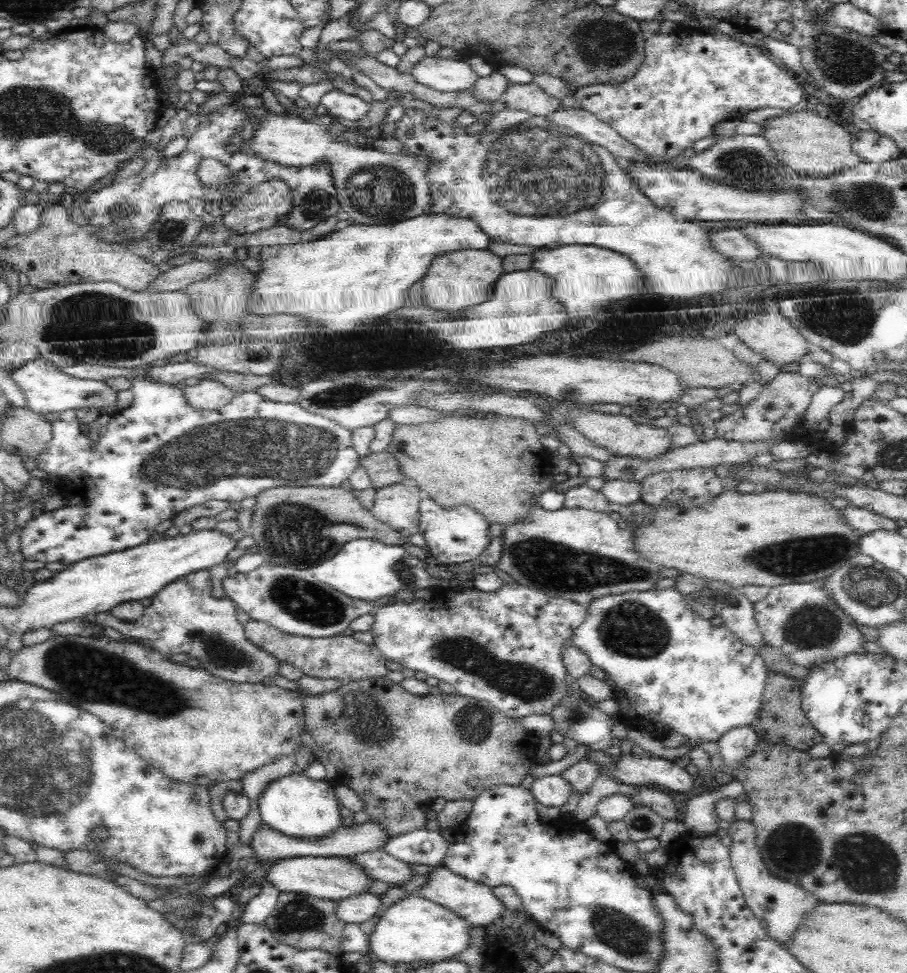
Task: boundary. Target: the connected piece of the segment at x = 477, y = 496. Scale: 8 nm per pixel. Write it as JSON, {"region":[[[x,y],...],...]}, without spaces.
{"region":[[[456,411],[444,413],[435,421],[424,424],[394,426],[392,438],[385,452],[396,459],[399,473],[412,481],[423,496],[434,499],[445,509],[456,505],[469,505],[488,520],[488,524],[512,525],[528,510],[520,506],[532,506],[532,494],[546,491],[554,479],[551,478],[551,463],[548,451],[542,448],[540,435],[532,422],[522,417],[511,417],[489,413],[480,418],[460,415]]]}

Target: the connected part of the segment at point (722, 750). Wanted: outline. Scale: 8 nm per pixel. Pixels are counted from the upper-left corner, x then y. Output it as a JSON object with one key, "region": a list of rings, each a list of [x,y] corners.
{"region":[[[739,726],[724,733],[717,742],[719,754],[724,759],[724,770],[734,772],[738,762],[748,756],[759,739],[756,731],[750,726]]]}

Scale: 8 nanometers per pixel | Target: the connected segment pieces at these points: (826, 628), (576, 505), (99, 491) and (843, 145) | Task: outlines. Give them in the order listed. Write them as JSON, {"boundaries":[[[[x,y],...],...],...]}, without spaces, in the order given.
{"boundaries":[[[[822,579],[814,582],[784,583],[769,590],[760,602],[753,603],[754,616],[762,634],[762,641],[770,648],[777,649],[797,666],[804,669],[810,666],[828,665],[850,655],[866,654],[862,650],[862,634],[854,628],[850,615],[846,615],[842,607],[838,607],[830,593],[822,587]]],[[[585,483],[572,486],[563,494],[563,506],[569,509],[597,510],[612,515],[616,508],[616,503],[608,502],[600,491],[590,489]]],[[[130,380],[132,383],[131,391],[133,392],[132,404],[122,410],[116,412],[109,424],[101,428],[98,440],[93,440],[81,430],[76,416],[75,410],[67,410],[59,413],[57,422],[51,424],[52,435],[50,440],[46,442],[46,446],[38,452],[38,456],[32,457],[31,462],[35,462],[34,468],[41,470],[47,474],[47,478],[54,476],[60,486],[60,496],[64,498],[65,503],[62,508],[50,512],[43,512],[38,518],[30,519],[26,526],[21,530],[20,551],[26,560],[40,560],[40,562],[60,562],[64,565],[79,561],[80,559],[112,554],[120,552],[127,548],[140,546],[144,542],[150,540],[156,530],[158,524],[172,520],[176,514],[190,510],[194,506],[200,506],[208,500],[222,500],[224,502],[240,502],[244,498],[254,498],[263,490],[283,487],[283,486],[314,486],[314,487],[338,487],[341,482],[348,479],[349,476],[359,466],[360,458],[355,453],[354,446],[351,445],[352,432],[348,428],[340,427],[340,424],[332,422],[331,419],[324,415],[311,414],[303,407],[294,406],[292,403],[276,402],[268,398],[264,399],[258,391],[242,391],[237,392],[232,402],[220,406],[219,410],[196,409],[188,405],[183,391],[170,384],[156,384],[149,380]]],[[[795,109],[780,116],[767,117],[759,123],[759,126],[762,139],[772,149],[776,161],[788,164],[792,170],[796,170],[796,173],[802,173],[808,178],[835,176],[842,168],[850,169],[862,162],[860,156],[852,151],[852,134],[813,111]]]]}

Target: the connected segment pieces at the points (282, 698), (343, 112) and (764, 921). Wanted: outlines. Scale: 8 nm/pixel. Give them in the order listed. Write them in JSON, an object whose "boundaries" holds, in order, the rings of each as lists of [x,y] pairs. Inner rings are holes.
{"boundaries":[[[[105,635],[100,639],[88,639],[82,637],[67,637],[58,636],[34,644],[34,646],[26,647],[18,651],[10,660],[9,667],[6,670],[8,678],[16,679],[17,681],[27,683],[28,685],[35,685],[39,688],[56,692],[61,699],[76,709],[88,711],[96,715],[102,722],[107,723],[108,726],[118,728],[126,733],[125,744],[132,749],[135,754],[138,754],[145,762],[148,762],[153,768],[160,770],[165,777],[170,777],[181,783],[189,785],[196,785],[204,788],[210,782],[226,782],[227,780],[240,780],[244,774],[248,774],[250,770],[256,770],[262,764],[274,762],[280,756],[292,754],[291,752],[300,743],[300,732],[304,724],[303,698],[296,692],[279,688],[278,686],[265,686],[263,683],[236,683],[224,680],[223,678],[209,674],[206,670],[199,670],[190,668],[185,663],[177,663],[172,660],[171,656],[165,657],[157,653],[151,646],[143,646],[138,642],[133,642],[131,639],[110,640]],[[226,696],[236,696],[236,702],[226,700]]],[[[332,89],[319,99],[320,111],[325,111],[331,117],[358,120],[368,110],[368,103],[360,99],[360,97],[344,94],[339,90]]],[[[737,820],[728,825],[727,844],[731,867],[743,891],[748,909],[759,919],[768,937],[777,944],[788,944],[796,928],[802,924],[804,916],[811,913],[820,904],[820,900],[811,891],[804,890],[803,887],[788,879],[780,879],[767,870],[762,855],[759,854],[759,849],[755,845],[756,835],[756,827],[751,820]]]]}

